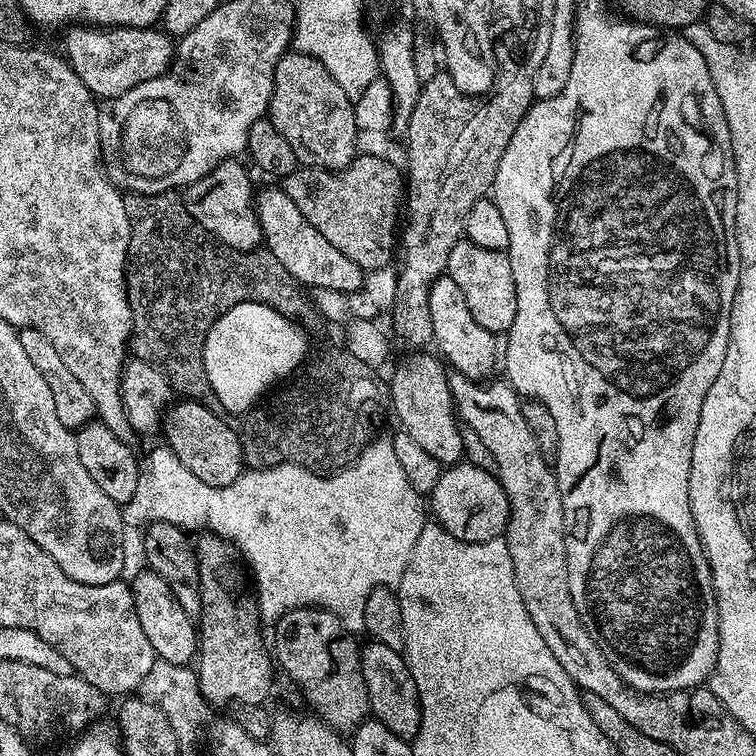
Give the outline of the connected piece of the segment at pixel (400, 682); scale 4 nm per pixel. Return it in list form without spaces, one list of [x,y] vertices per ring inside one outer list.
[[[372,640],[361,647],[360,665],[362,678],[366,678],[366,694],[371,715],[380,720],[386,730],[394,730],[398,738],[409,742],[415,740],[422,722],[422,710],[414,678],[403,655],[390,650],[390,646],[382,646],[382,642]]]

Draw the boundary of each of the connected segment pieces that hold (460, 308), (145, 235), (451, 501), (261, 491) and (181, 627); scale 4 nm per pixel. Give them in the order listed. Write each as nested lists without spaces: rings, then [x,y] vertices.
[[[447,274],[439,276],[434,286],[430,286],[430,326],[432,340],[437,348],[435,351],[449,365],[452,363],[451,367],[455,371],[471,380],[487,380],[495,373],[492,372],[495,368],[497,371],[497,337],[490,330],[482,330],[482,326],[474,322],[474,314],[470,314],[470,306],[466,306],[466,298],[462,295],[462,290],[458,290],[458,282],[454,282],[454,278]]]
[[[175,191],[157,196],[129,195],[124,201],[130,226],[132,245],[128,248],[128,301],[132,307],[132,339],[130,352],[137,360],[153,364],[168,377],[168,383],[181,397],[197,400],[199,404],[215,405],[216,394],[206,378],[204,369],[204,343],[210,326],[226,310],[242,302],[269,304],[283,316],[297,322],[317,319],[315,304],[306,295],[305,289],[267,250],[239,252],[228,248],[209,236],[205,228],[193,220],[186,210],[183,199]]]
[[[467,462],[453,464],[441,471],[438,482],[430,494],[430,512],[431,515],[432,512],[436,515],[433,516],[435,523],[441,524],[446,531],[454,534],[454,538],[459,540],[494,540],[503,537],[508,527],[506,490],[502,490],[499,480],[493,473]]]
[[[373,439],[371,444],[364,448],[364,453],[353,464],[340,472],[321,474],[311,472],[309,468],[299,468],[296,464],[279,464],[273,468],[254,468],[241,472],[240,476],[230,486],[215,488],[206,486],[206,482],[193,480],[196,488],[196,504],[200,504],[200,521],[213,533],[219,534],[225,540],[231,542],[238,549],[239,555],[248,559],[247,567],[250,576],[256,579],[256,597],[254,603],[260,613],[261,621],[265,625],[274,626],[289,608],[324,608],[330,614],[334,614],[342,622],[342,626],[350,633],[360,634],[364,632],[364,619],[366,618],[366,598],[370,598],[370,590],[375,588],[387,588],[399,585],[402,574],[410,562],[410,554],[414,554],[414,542],[418,542],[418,534],[422,534],[426,523],[426,504],[422,501],[422,493],[414,490],[410,478],[406,478],[406,470],[402,470],[402,462],[398,462],[398,454],[394,454],[394,446],[391,439]]]
[[[143,570],[130,580],[134,594],[134,610],[138,610],[138,622],[146,633],[150,646],[154,646],[157,660],[191,665],[198,656],[198,628],[193,617],[182,610],[182,606],[174,598],[170,586],[156,572]]]

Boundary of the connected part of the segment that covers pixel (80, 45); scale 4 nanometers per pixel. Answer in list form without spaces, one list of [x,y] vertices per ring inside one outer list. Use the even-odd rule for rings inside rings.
[[[74,24],[65,32],[64,54],[93,97],[105,100],[124,94],[142,82],[164,75],[173,59],[172,38],[160,28],[102,28]]]

